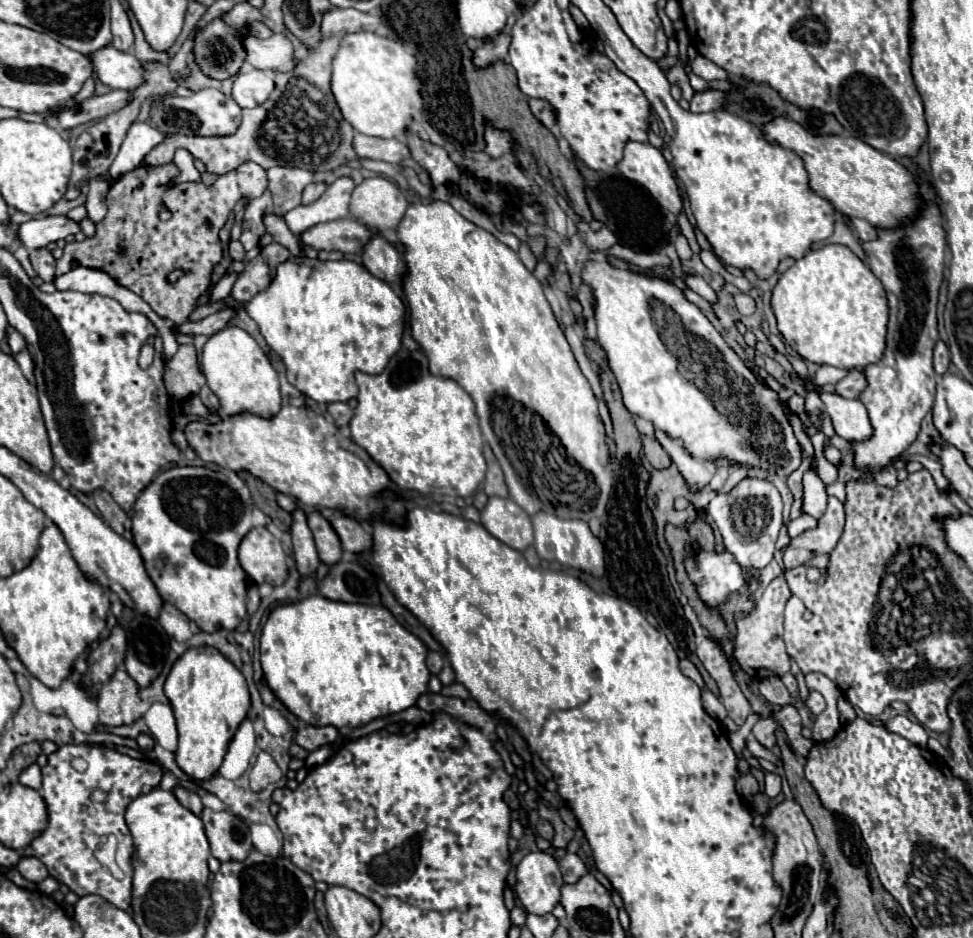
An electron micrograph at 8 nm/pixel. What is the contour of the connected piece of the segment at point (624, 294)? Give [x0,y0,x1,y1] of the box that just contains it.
[582,261,802,475]

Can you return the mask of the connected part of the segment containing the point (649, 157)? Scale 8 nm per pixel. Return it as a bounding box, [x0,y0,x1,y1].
[616,141,682,215]

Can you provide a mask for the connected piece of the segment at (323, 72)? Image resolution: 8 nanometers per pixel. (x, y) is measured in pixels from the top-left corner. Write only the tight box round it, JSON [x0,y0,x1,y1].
[144,37,356,175]

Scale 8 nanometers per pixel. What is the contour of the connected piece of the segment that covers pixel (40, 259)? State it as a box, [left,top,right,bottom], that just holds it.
[30,247,56,281]

